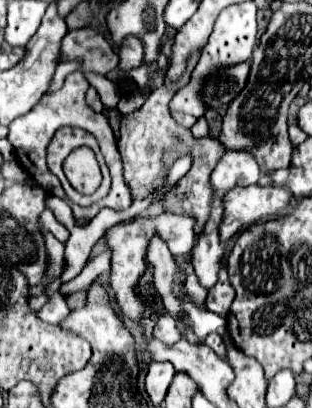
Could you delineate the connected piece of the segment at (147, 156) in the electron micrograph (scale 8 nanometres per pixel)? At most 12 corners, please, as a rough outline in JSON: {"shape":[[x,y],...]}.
{"shape":[[181,87],[149,93],[119,131],[125,183],[147,199],[165,183],[169,129],[187,131],[167,113]]}

